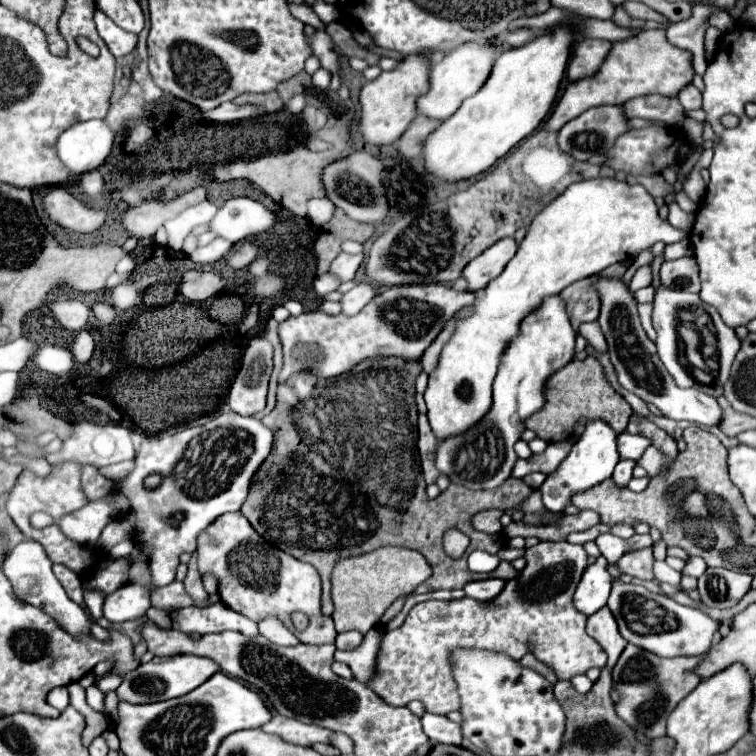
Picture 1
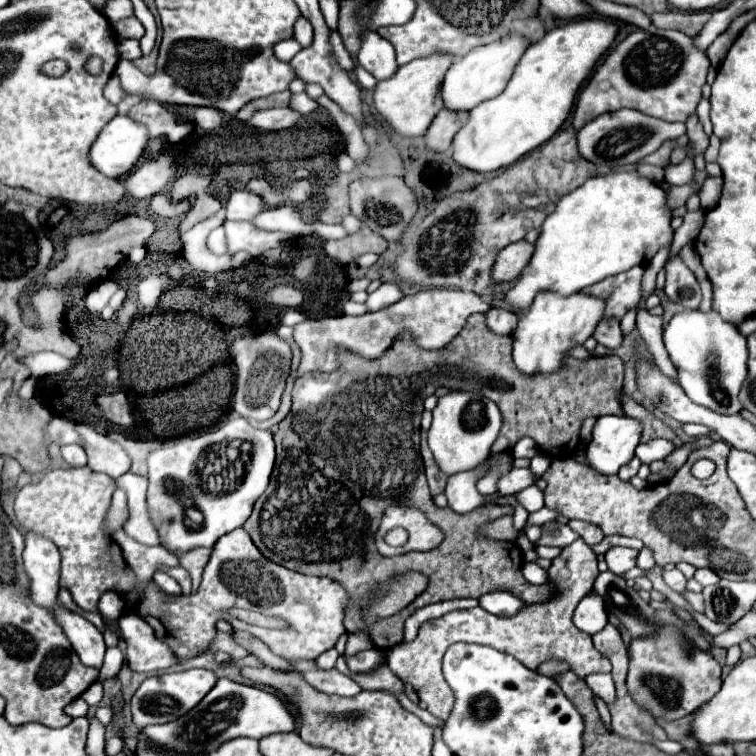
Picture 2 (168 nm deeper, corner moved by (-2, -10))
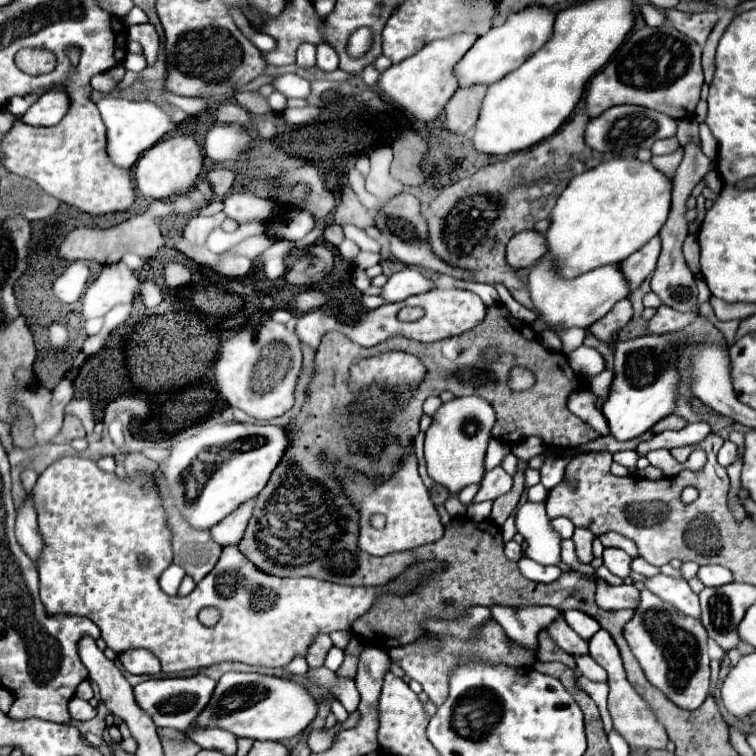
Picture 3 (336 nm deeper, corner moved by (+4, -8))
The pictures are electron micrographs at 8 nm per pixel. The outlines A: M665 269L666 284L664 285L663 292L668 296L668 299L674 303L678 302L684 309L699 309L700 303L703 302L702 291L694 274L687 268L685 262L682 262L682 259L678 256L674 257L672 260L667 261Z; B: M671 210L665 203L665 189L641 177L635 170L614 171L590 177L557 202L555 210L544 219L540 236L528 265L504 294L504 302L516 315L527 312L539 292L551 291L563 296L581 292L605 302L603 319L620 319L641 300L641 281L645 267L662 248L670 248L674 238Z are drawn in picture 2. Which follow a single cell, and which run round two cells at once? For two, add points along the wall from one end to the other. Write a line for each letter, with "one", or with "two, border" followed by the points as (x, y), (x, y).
A: one
B: two, border (644, 267), (634, 265), (630, 269), (588, 285), (581, 291)

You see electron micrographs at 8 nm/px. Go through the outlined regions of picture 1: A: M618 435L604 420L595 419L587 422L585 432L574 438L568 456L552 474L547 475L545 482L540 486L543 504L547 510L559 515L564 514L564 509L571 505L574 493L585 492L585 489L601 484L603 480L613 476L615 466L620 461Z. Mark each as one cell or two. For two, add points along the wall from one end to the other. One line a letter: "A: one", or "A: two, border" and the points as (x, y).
A: one

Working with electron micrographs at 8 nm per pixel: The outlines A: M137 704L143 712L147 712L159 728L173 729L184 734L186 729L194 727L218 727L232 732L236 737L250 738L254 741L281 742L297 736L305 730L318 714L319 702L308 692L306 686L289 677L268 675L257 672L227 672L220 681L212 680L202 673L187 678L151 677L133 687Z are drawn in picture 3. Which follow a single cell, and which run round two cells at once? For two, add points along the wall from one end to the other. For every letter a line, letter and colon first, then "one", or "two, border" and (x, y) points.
A: two, border (217, 681), (209, 701), (192, 721), (193, 724)

